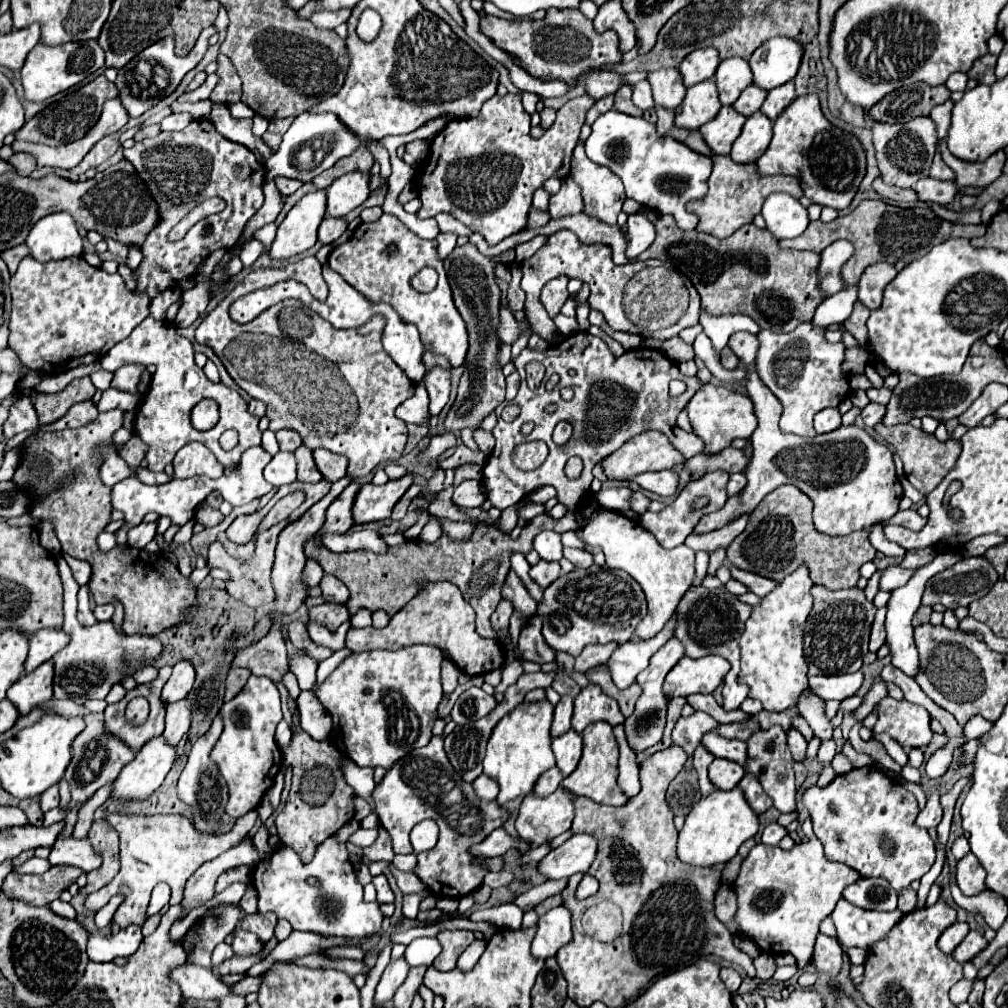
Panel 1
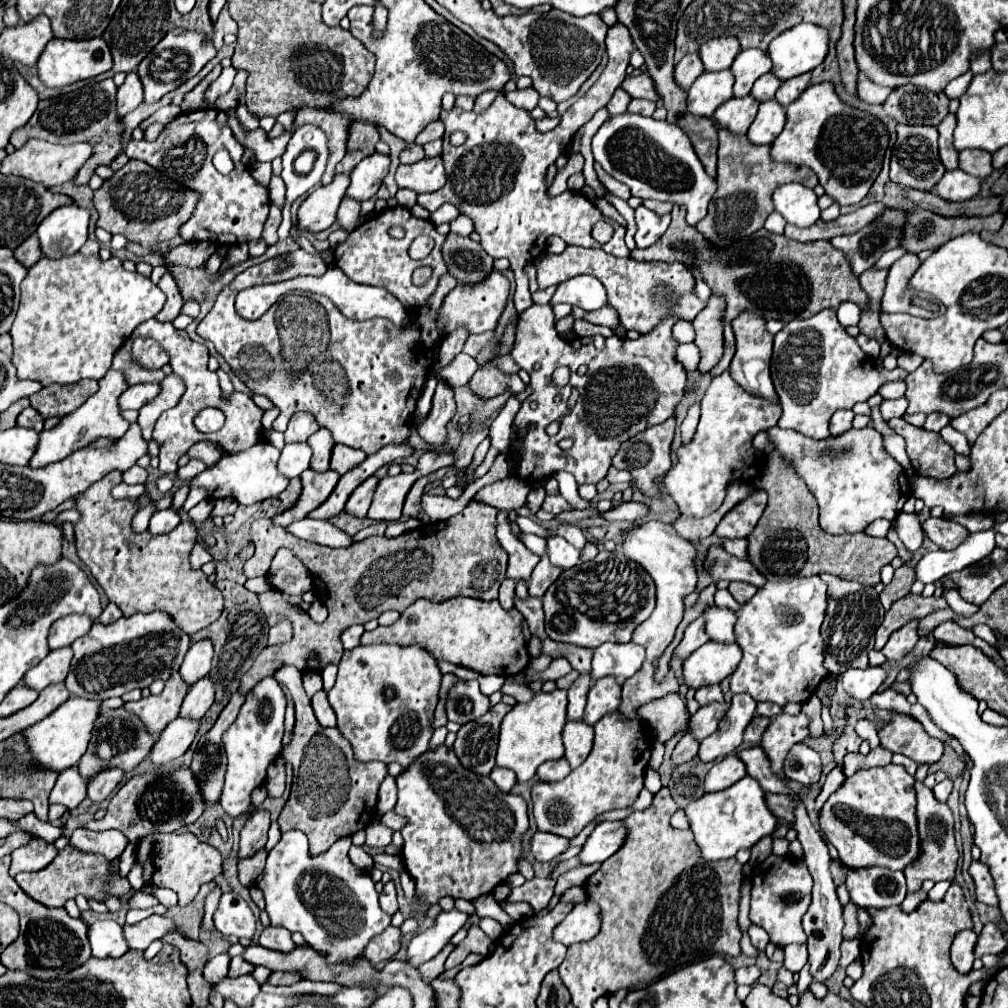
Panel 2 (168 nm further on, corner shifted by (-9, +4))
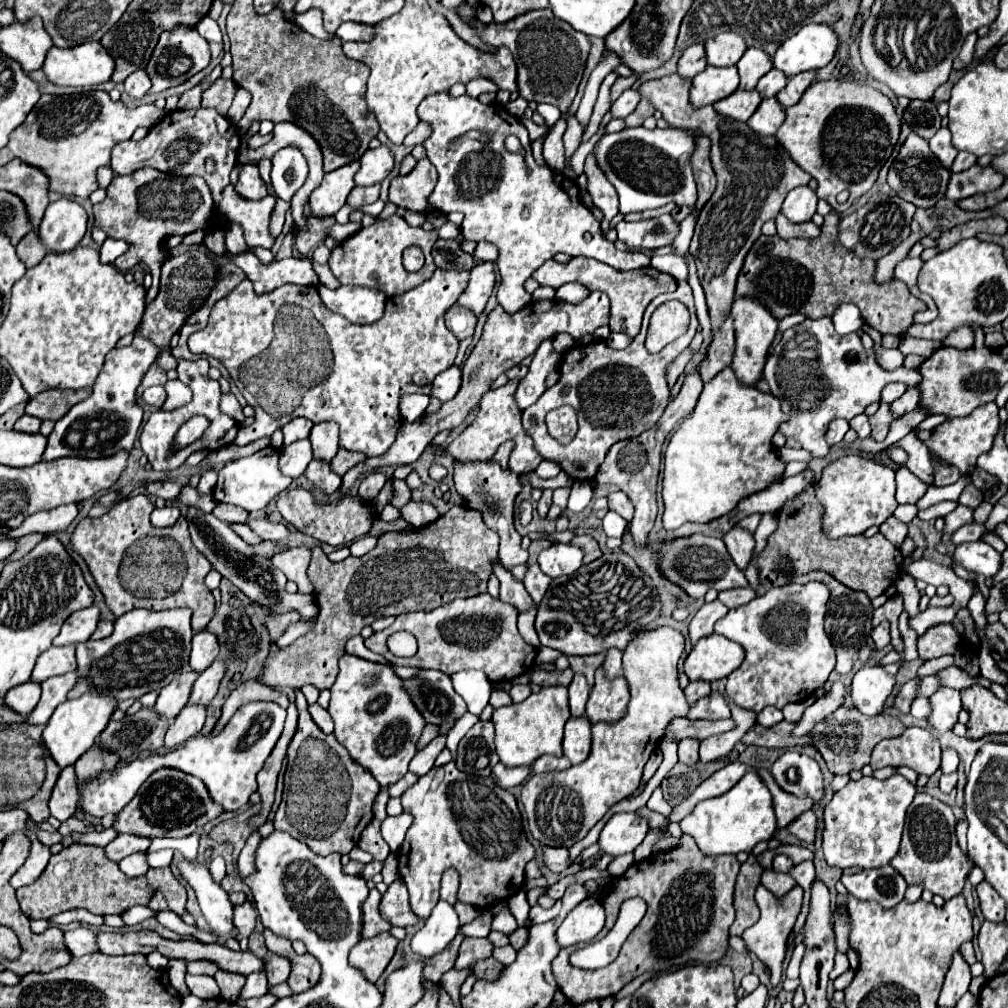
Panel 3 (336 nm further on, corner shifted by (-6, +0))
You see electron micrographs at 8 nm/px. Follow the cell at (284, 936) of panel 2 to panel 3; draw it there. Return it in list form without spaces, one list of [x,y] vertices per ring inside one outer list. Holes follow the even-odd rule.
[[[268,951],[264,955],[264,963],[266,963],[266,975],[268,975],[268,985],[276,985],[276,983],[284,983],[288,979],[290,973],[290,959]]]

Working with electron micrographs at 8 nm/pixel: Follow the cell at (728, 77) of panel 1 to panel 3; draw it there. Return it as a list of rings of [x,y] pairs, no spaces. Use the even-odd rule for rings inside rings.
[[[746,49],[742,59],[736,63],[740,73],[740,89],[754,89],[758,79],[772,69],[770,57],[760,49]]]

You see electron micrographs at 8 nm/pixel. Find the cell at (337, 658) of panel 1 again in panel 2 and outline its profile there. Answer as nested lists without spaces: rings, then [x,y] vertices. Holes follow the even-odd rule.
[[[329,665],[325,671],[321,671],[321,677],[323,677],[323,691],[329,691],[337,679],[337,667]]]

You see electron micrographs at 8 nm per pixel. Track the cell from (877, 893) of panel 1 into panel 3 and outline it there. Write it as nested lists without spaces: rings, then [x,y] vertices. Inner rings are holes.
[[[890,865],[878,869],[866,869],[854,875],[842,875],[840,879],[850,895],[860,901],[874,901],[884,909],[896,907],[906,893],[906,881]]]

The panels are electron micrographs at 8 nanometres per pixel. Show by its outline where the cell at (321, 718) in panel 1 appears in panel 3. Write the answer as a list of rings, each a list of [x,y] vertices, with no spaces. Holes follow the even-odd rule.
[[[314,703],[314,705],[310,705],[310,715],[312,715],[312,719],[316,721],[316,725],[324,731],[324,733],[332,733],[332,717],[330,717],[330,713],[324,709],[324,707],[320,707],[318,703]]]

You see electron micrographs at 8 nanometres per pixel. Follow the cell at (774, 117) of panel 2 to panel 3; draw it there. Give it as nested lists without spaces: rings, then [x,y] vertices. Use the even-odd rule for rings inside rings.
[[[772,97],[772,99],[762,99],[760,107],[756,109],[756,113],[748,119],[748,127],[756,133],[756,135],[774,135],[778,131],[778,127],[784,121],[784,109],[782,105]]]

